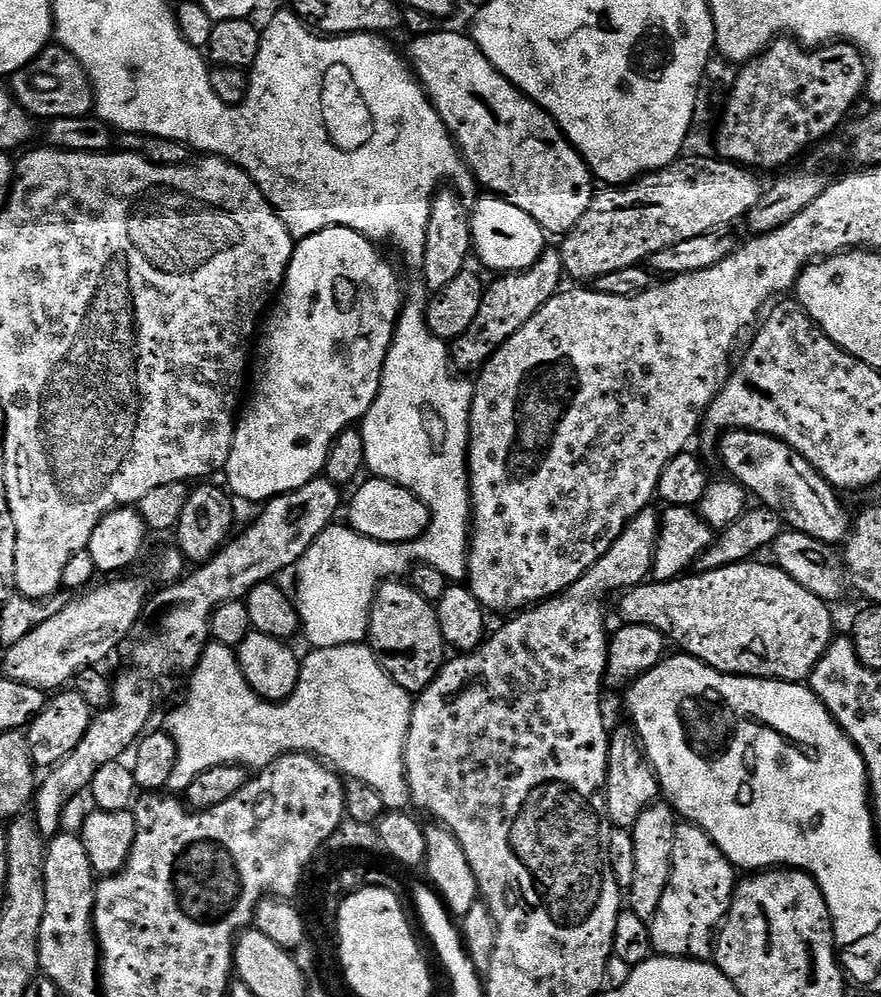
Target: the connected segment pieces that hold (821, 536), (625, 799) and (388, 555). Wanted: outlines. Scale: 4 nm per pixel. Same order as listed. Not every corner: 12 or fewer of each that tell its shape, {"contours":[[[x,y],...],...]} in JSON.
{"contours":[[[723,433],[729,477],[791,531],[840,546],[850,516],[802,454]],[[635,728],[608,737],[606,806],[631,830],[661,799]],[[407,293],[358,429],[432,523],[325,534],[294,569],[313,649],[365,643],[384,581],[468,579],[474,384]]]}

